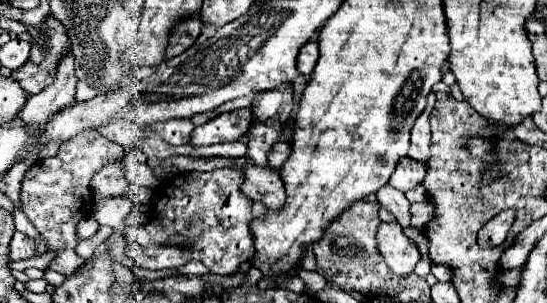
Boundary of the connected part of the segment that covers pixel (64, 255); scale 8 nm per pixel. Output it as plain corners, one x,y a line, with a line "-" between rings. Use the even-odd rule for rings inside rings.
86,130
74,136
72,140
64,142
64,146
60,146
58,156
36,162
24,174
22,190
20,190
20,210
44,236
48,248
56,250
56,258
50,264
52,270
70,276
72,272
76,272
76,268
84,264
84,260
76,254
74,248
78,244
76,224
80,218
86,218
92,208
90,180
102,166
122,158
124,158
124,150
120,144
100,136
98,130

